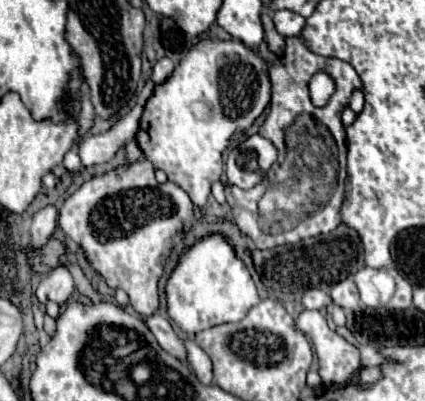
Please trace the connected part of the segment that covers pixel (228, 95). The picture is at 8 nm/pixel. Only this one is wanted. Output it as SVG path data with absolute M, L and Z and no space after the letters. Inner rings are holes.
M202 40L176 66L172 76L154 88L152 98L146 102L138 130L140 148L154 168L164 170L168 180L178 184L190 196L196 208L202 210L206 206L212 184L220 180L222 152L229 147L236 130L248 130L270 104L272 84L268 72L268 62L254 48L244 46L240 40Z

